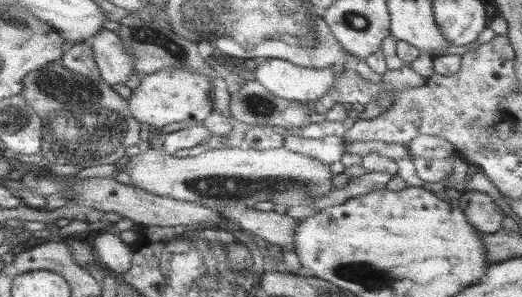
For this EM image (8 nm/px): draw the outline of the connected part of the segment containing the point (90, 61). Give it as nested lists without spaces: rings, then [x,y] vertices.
[[[89,42],[67,43],[66,48],[68,50],[63,55],[62,64],[95,81],[103,80],[102,69],[95,60],[95,51]]]

